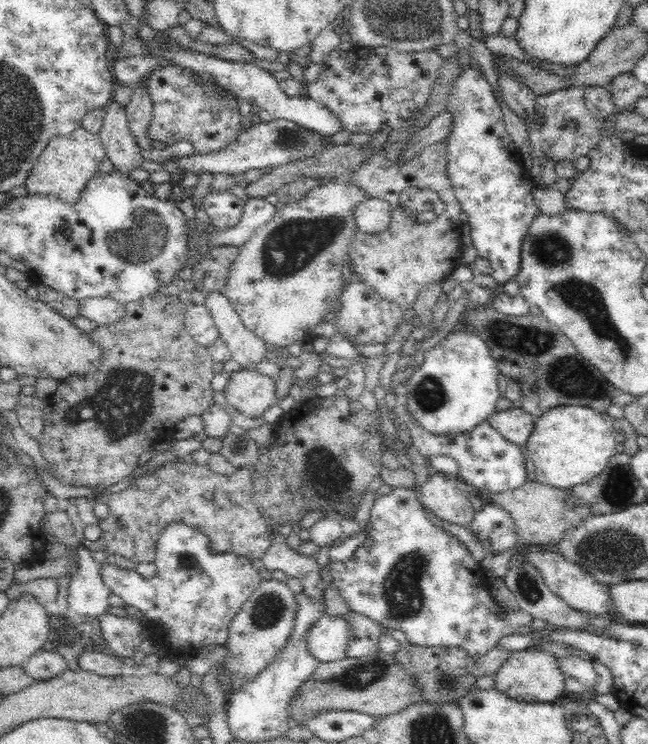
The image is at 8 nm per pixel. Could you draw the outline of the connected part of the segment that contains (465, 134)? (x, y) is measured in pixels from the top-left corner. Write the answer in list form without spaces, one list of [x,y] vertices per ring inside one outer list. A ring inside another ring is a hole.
[[[467,66],[459,72],[452,87],[452,94],[448,98],[446,111],[452,113],[454,119],[452,130],[445,139],[448,151],[448,178],[461,204],[461,210],[469,216],[471,237],[478,256],[490,261],[492,276],[501,287],[512,280],[517,270],[520,270],[522,240],[528,234],[528,226],[540,212],[533,195],[537,185],[524,166],[521,151],[506,132],[502,108],[479,67]]]

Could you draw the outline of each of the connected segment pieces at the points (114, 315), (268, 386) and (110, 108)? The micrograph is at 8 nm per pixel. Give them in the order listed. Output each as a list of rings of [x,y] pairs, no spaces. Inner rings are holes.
[[[96,296],[78,301],[79,315],[95,322],[97,325],[108,325],[124,316],[125,305],[113,298]]]
[[[250,369],[230,373],[222,393],[227,406],[252,418],[261,419],[264,412],[277,403],[276,380]]]
[[[111,101],[103,109],[103,126],[98,136],[106,157],[110,157],[115,172],[129,176],[144,160],[139,145],[131,136],[126,110],[116,101]]]

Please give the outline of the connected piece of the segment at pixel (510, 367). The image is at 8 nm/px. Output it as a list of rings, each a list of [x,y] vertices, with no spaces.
[[[490,304],[476,306],[473,309],[466,307],[459,317],[460,326],[470,331],[476,331],[480,338],[486,341],[490,347],[490,355],[496,360],[500,373],[510,380],[521,384],[521,396],[524,401],[526,412],[535,417],[542,416],[546,410],[554,406],[576,405],[587,406],[596,412],[607,412],[612,404],[612,398],[619,392],[614,385],[610,384],[604,376],[586,360],[573,345],[573,342],[557,329],[555,324],[548,322],[544,315],[532,315],[528,312],[522,316],[510,316],[498,312]]]

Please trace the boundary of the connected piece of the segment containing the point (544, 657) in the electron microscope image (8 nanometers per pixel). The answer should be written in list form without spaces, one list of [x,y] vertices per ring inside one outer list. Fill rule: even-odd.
[[[524,650],[511,652],[510,658],[495,674],[495,687],[509,698],[514,698],[519,702],[532,703],[552,703],[558,702],[565,696],[564,679],[565,674],[558,667],[554,654],[548,654],[542,650]]]

